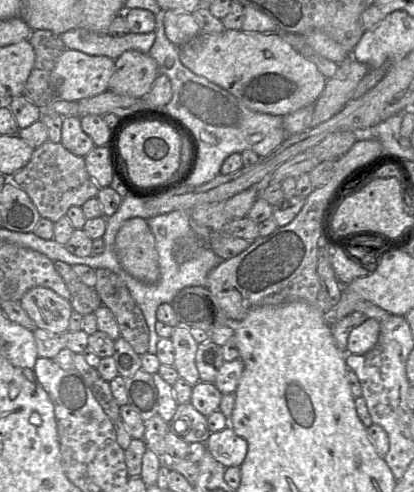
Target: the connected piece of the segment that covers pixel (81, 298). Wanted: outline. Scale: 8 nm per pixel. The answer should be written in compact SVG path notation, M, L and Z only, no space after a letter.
M58 260L54 261L54 266L70 291L70 303L74 311L85 316L102 305L96 290L82 283L71 265Z

